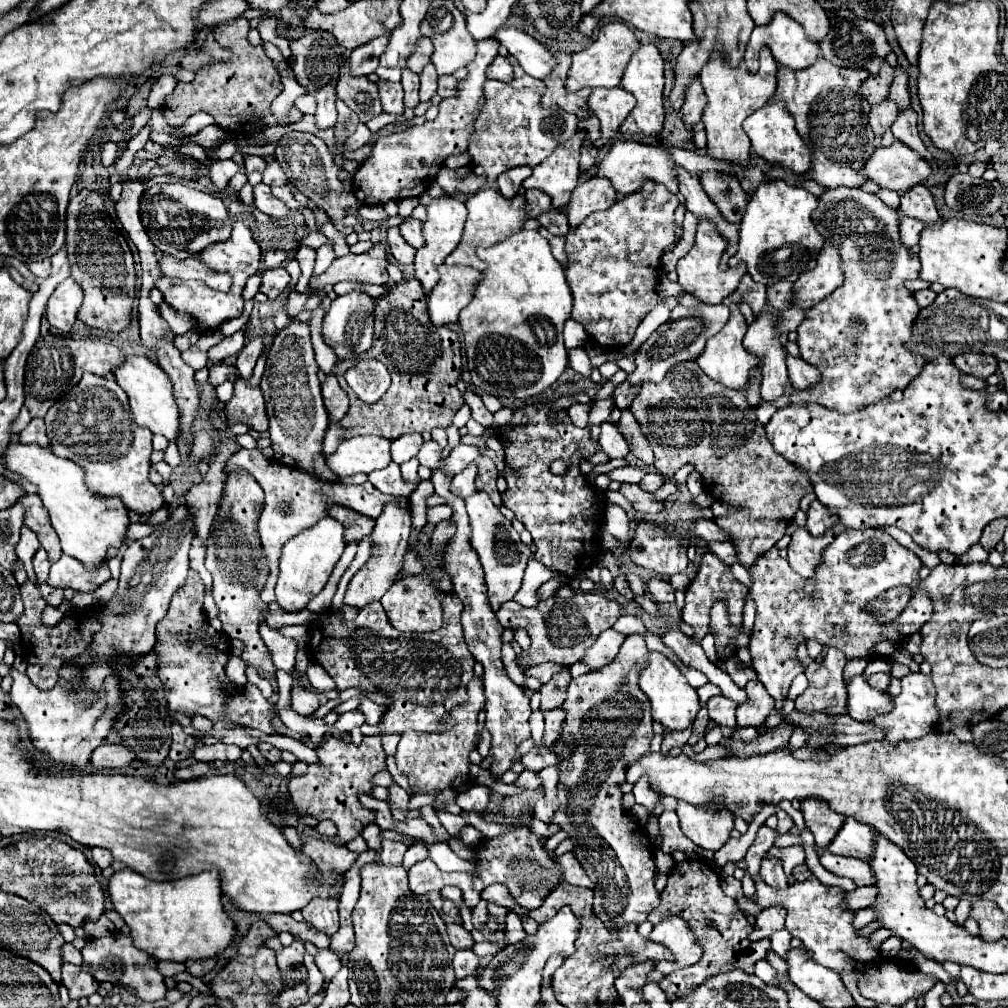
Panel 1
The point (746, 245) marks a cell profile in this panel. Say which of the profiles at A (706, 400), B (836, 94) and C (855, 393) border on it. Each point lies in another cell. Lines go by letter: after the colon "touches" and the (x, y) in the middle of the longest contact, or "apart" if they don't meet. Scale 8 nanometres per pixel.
A: apart
B: touches (788, 183)
C: touches (814, 225)

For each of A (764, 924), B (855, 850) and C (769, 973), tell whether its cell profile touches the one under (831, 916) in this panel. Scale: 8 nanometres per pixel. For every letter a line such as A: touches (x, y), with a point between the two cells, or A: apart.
A: touches (780, 906)
B: apart
C: apart

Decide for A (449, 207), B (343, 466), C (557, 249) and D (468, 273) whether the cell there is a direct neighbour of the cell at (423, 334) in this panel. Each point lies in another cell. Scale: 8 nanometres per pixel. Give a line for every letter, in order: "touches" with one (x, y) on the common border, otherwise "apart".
A: touches (420, 286)
B: touches (368, 435)
C: apart
D: touches (430, 317)

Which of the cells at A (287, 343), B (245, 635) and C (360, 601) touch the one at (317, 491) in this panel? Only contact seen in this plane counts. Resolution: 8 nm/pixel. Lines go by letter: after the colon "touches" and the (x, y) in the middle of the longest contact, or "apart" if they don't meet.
A: touches (305, 471)
B: touches (257, 528)
C: touches (385, 506)

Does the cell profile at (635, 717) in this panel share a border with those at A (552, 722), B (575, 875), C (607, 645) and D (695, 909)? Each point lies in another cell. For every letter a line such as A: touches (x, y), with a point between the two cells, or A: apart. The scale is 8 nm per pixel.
A: touches (565, 716)
B: touches (584, 869)
C: touches (614, 659)
D: touches (654, 908)

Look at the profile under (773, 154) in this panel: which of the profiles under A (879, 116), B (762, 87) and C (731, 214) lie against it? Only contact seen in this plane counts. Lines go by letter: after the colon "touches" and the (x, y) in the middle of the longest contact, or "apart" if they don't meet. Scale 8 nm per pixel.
A: apart
B: touches (744, 129)
C: apart

